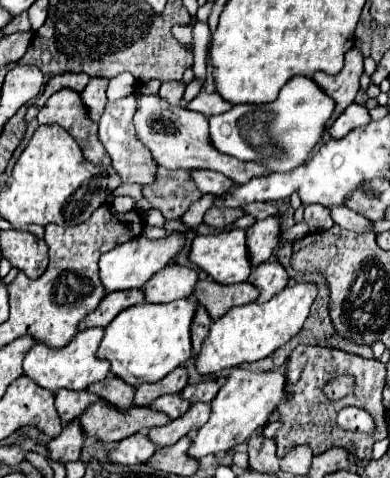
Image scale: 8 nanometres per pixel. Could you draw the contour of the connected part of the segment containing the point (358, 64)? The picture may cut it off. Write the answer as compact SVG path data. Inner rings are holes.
M352 48L346 52L346 60L344 60L344 68L340 70L340 74L336 76L328 76L324 72L316 72L312 76L312 80L336 102L336 110L332 114L332 118L328 120L326 128L330 128L330 124L346 110L346 106L350 106L354 102L354 96L360 88L360 74L364 72L362 68L362 54L360 50Z

